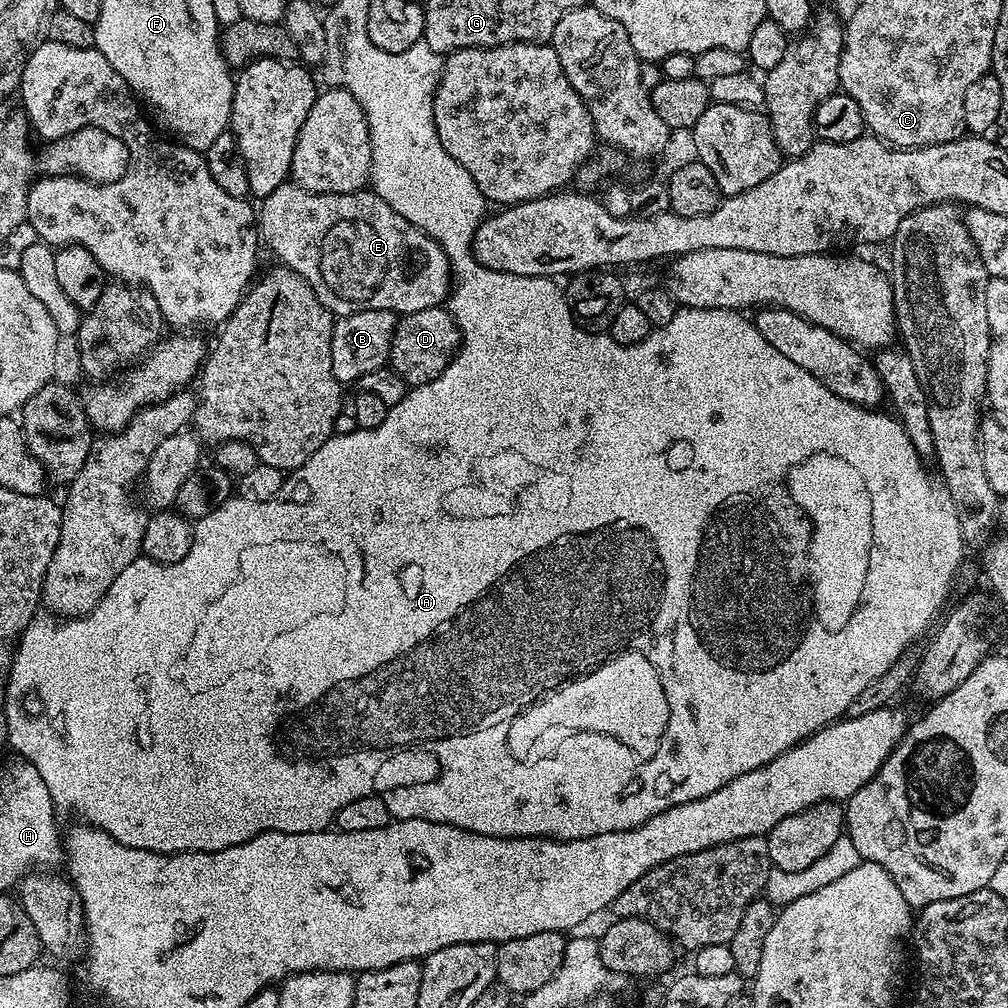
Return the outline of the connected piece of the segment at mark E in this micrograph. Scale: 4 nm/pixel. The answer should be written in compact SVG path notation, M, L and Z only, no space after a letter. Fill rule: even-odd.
M285 182L274 190L274 194L263 197L258 204L258 236L261 241L268 243L268 248L277 256L279 263L286 268L294 269L306 283L312 287L318 302L322 302L329 312L337 317L349 316L362 310L386 310L397 314L407 314L426 310L427 308L441 307L450 295L450 289L454 283L452 265L448 263L443 248L436 243L432 237L428 236L422 229L414 227L402 214L398 214L384 201L378 198L371 190L361 190L350 194L318 194L317 192L307 192L305 188L291 182Z

